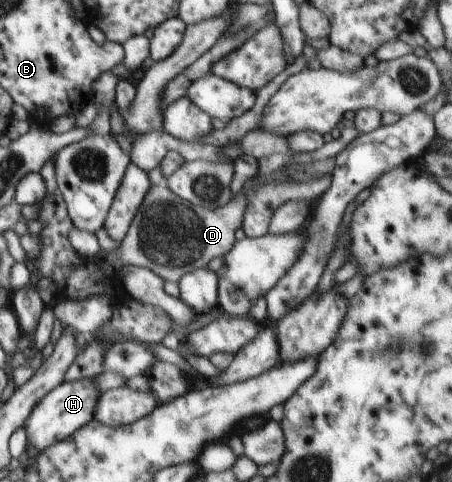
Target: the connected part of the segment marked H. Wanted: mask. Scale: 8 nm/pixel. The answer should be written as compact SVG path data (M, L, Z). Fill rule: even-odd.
M85 378L73 381L63 381L55 389L52 389L43 399L40 399L26 419L23 428L27 434L26 451L31 456L30 463L36 455L46 447L64 440L84 425L93 420L96 403L99 401L100 392L93 378Z

